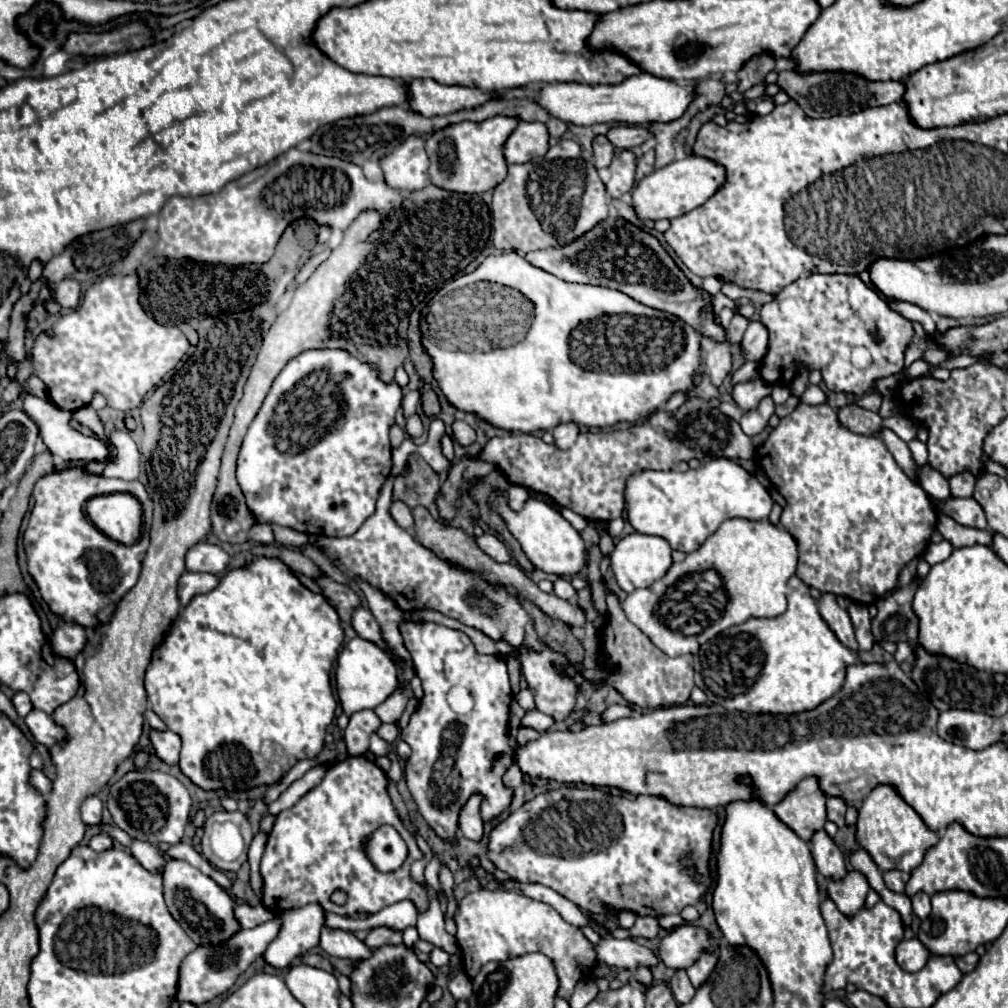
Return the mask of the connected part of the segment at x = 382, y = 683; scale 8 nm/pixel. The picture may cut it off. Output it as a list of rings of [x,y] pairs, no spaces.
[[[356,636],[340,650],[338,664],[336,664],[336,692],[348,716],[382,704],[390,696],[390,692],[396,688],[396,684],[398,684],[396,664],[390,658],[390,654],[378,648],[376,644],[370,644],[368,640],[362,640]]]

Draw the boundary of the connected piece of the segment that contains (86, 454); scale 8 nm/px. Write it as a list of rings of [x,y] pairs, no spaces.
[[[26,394],[26,396],[24,396],[24,410],[26,410],[26,414],[28,414],[34,422],[40,424],[40,436],[42,436],[42,440],[46,442],[48,450],[52,450],[52,452],[63,461],[105,461],[109,457],[110,450],[108,446],[96,436],[84,436],[82,432],[74,430],[74,428],[70,426],[70,412],[58,408],[56,404],[46,402],[46,400],[40,400],[40,398],[36,398],[34,394]]]

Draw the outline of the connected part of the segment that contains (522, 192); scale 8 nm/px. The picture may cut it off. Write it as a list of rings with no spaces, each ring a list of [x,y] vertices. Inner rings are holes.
[[[562,138],[548,150],[546,156],[534,158],[526,164],[510,164],[506,180],[494,188],[494,202],[492,202],[494,246],[502,250],[516,250],[518,254],[526,254],[536,248],[558,248],[580,238],[582,234],[592,230],[598,222],[602,222],[606,216],[608,216],[608,194],[604,182],[600,180],[594,166],[582,158],[580,146],[574,140]]]

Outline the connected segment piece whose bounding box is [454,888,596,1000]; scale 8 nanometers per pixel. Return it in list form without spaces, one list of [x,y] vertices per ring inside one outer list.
[[[480,888],[470,892],[460,900],[454,922],[460,962],[470,978],[474,978],[488,962],[504,962],[530,952],[540,952],[554,964],[560,982],[558,996],[568,1000],[576,982],[588,980],[592,976],[592,968],[596,966],[596,950],[580,928],[568,924],[550,904],[532,900],[520,892],[504,888]]]

